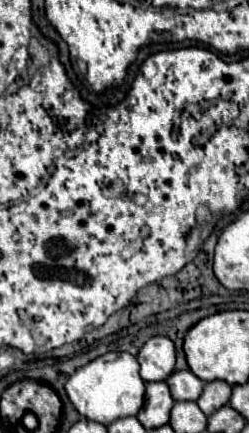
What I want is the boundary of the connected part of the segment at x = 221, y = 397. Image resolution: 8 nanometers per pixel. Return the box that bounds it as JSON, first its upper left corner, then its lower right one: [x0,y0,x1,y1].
[198,380,232,416]

